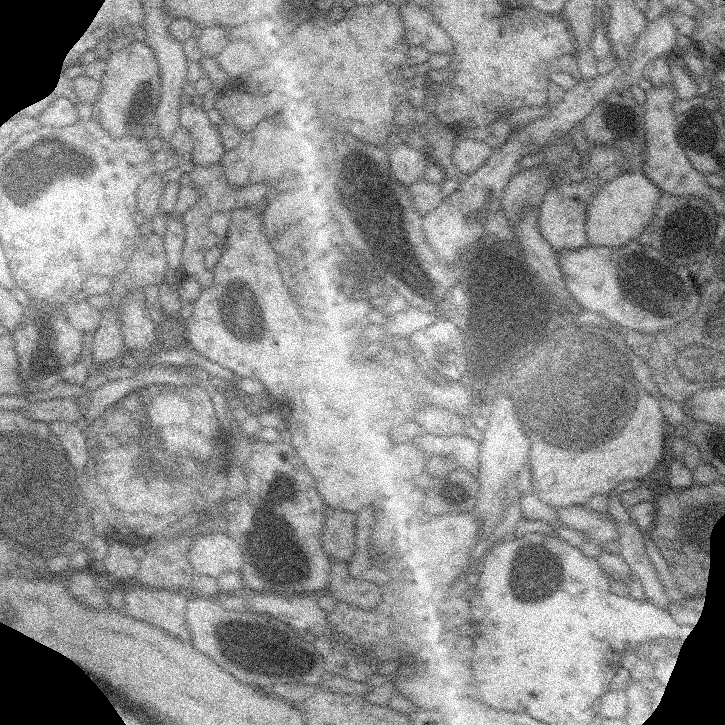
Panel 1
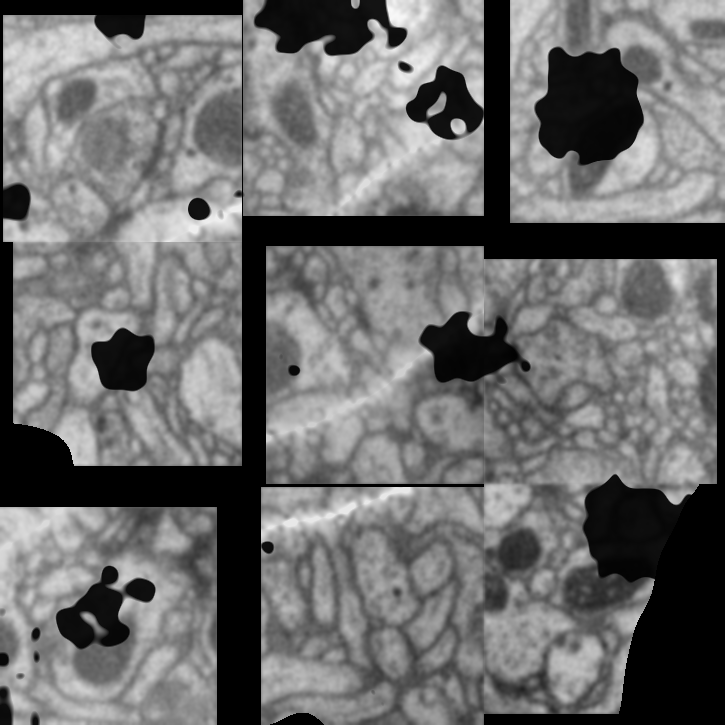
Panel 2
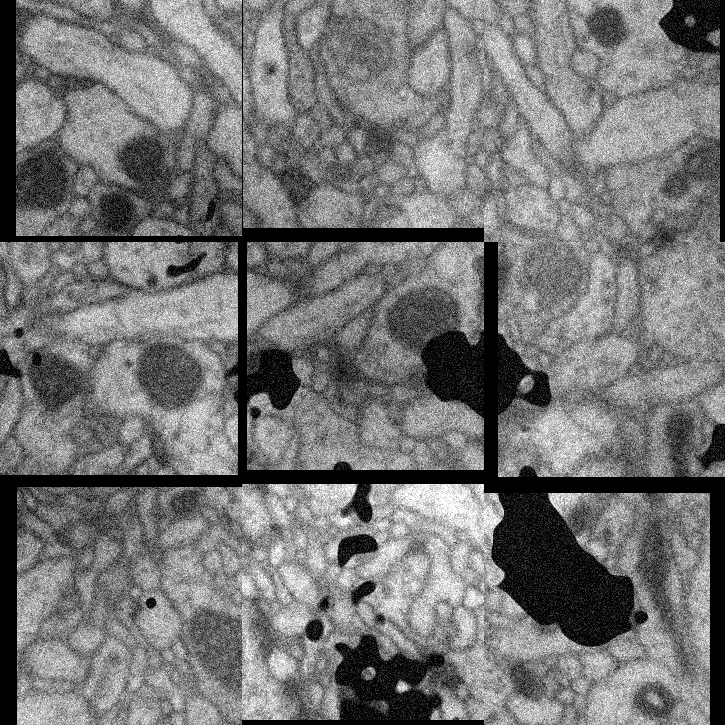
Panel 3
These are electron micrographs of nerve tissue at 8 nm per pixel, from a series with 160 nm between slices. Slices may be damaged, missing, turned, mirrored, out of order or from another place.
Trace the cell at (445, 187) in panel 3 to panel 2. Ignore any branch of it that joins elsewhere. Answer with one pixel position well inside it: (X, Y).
(444, 498)

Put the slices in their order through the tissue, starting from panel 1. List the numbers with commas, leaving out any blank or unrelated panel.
1, 2, 3

